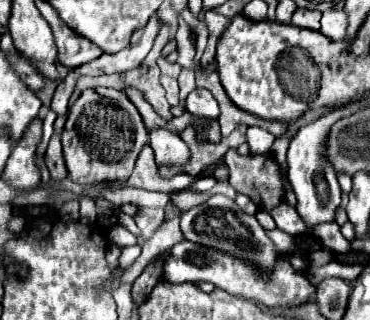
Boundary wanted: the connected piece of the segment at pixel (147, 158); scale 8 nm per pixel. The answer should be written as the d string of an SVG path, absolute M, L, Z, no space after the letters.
M145 145L143 151L141 151L139 157L137 157L135 171L133 171L133 175L129 177L129 181L127 181L127 183L115 181L113 189L117 189L117 187L127 187L127 185L129 185L129 187L143 187L143 189L167 191L167 193L169 193L169 191L183 189L183 187L191 185L191 183L202 178L201 176L203 175L200 174L197 177L193 177L185 172L180 172L176 174L174 179L163 179L163 177L159 175L159 167L157 167L157 163L155 163L153 149L151 149L149 145Z

